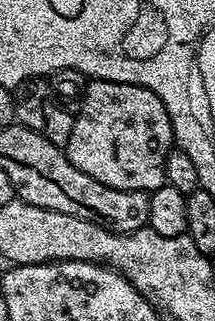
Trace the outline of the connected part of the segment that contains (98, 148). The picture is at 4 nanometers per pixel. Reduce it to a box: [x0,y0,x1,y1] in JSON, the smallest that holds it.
[64,78,174,192]

